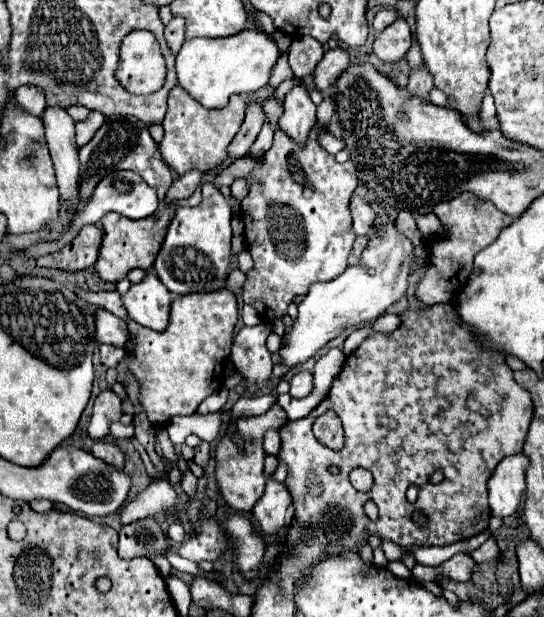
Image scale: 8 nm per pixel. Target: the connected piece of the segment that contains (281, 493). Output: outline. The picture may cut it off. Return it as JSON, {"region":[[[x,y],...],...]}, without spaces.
{"region":[[[269,480],[263,496],[253,506],[253,520],[261,536],[275,536],[285,526],[285,512],[291,504],[291,496],[285,484]]]}

